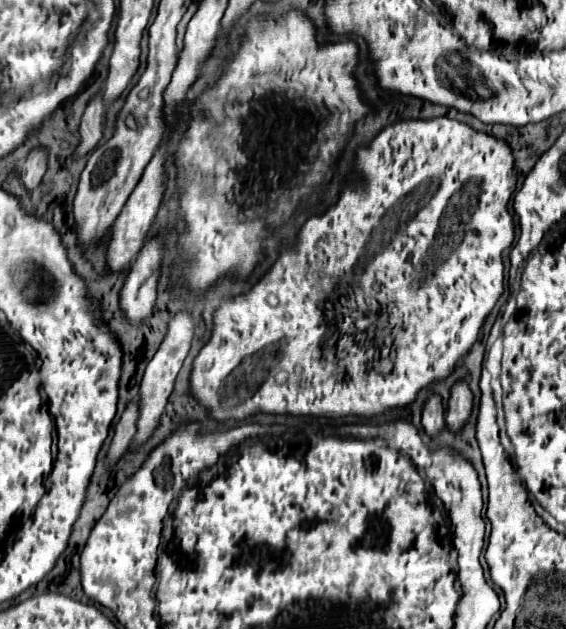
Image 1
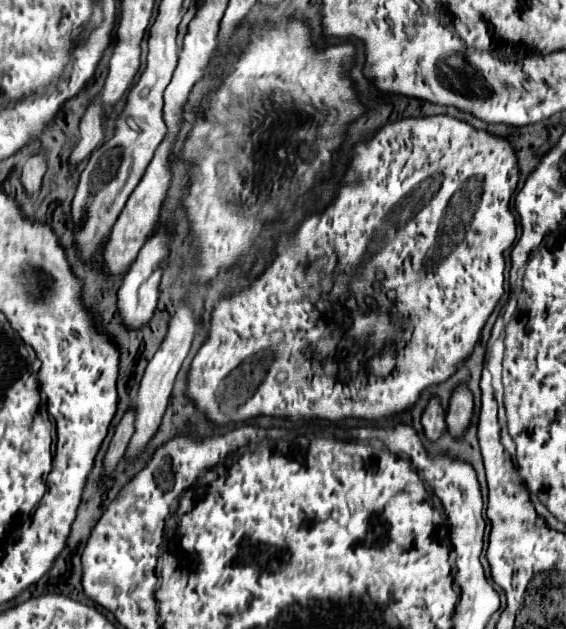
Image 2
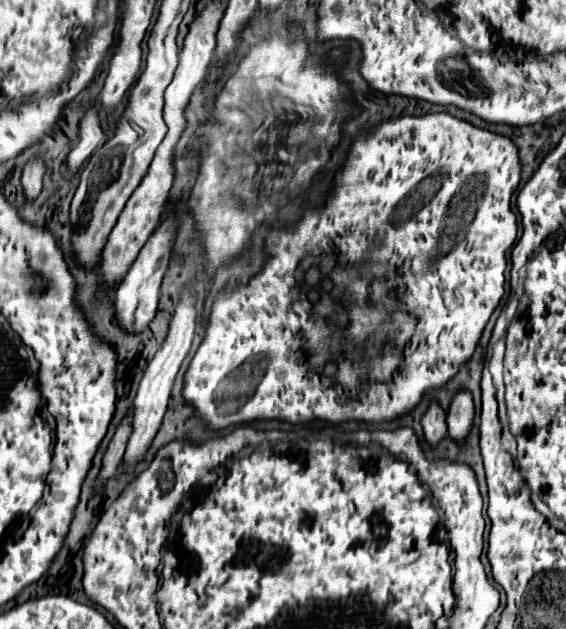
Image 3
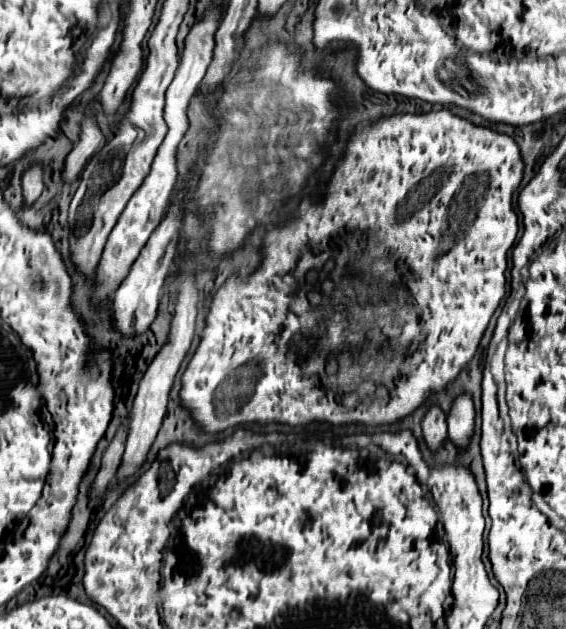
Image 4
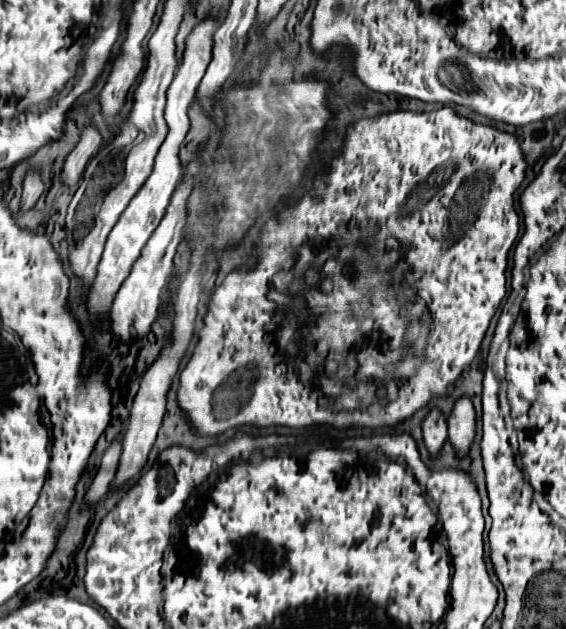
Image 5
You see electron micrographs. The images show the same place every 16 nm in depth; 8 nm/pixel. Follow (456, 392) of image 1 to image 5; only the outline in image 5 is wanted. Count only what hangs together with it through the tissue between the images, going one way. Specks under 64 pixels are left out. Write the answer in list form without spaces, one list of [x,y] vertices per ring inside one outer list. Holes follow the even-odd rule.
[[[460,396],[448,416],[448,440],[454,444],[456,454],[464,456],[472,444],[476,432],[476,414],[472,400],[468,396]]]

